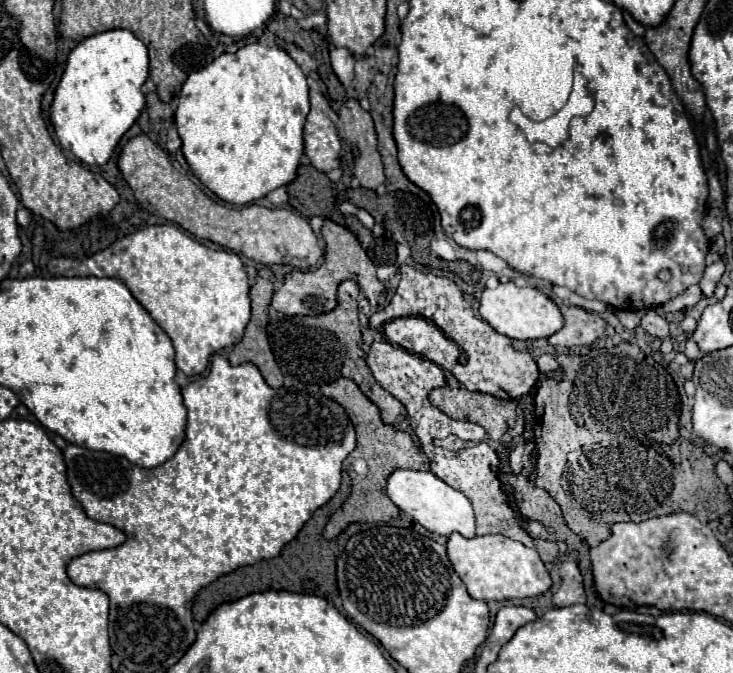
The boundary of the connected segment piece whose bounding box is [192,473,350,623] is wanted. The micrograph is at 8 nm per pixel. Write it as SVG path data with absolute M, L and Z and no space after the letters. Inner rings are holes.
M344 473L342 477L342 487L338 489L338 493L324 505L320 507L312 519L302 527L302 531L296 535L296 539L292 539L280 553L280 557L268 559L268 561L260 561L256 565L250 567L240 567L230 575L224 575L220 579L216 579L214 583L210 583L208 587L200 589L192 613L194 619L198 623L204 623L208 619L208 615L222 603L232 603L236 599L242 599L250 593L264 593L264 591L292 591L292 593L306 593L306 595L320 595L326 597L328 601L334 601L338 595L338 587L336 587L336 560L342 551L336 551L337 544L334 540L324 541L322 539L322 531L330 519L330 515L334 511L338 511L342 507L342 503L348 499L350 495L350 477ZM328 561L328 563L324 563ZM322 567L324 569L316 569Z

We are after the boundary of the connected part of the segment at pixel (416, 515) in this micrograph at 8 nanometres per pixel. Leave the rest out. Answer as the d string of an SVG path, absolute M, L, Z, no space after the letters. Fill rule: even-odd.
M398 469L388 479L388 497L396 503L400 511L410 515L414 521L418 521L422 527L436 535L450 537L454 531L458 531L462 537L476 537L474 535L474 511L470 501L450 485L446 485L442 479L438 479L430 471L404 471Z

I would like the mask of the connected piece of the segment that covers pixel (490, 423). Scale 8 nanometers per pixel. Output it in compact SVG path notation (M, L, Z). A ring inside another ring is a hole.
M440 387L434 389L430 393L430 403L436 405L440 411L444 411L448 417L452 419L460 419L460 421L470 421L470 423L478 423L486 429L488 437L494 441L500 441L502 435L514 427L516 423L516 403L514 401L504 401L486 393L472 393L466 387Z

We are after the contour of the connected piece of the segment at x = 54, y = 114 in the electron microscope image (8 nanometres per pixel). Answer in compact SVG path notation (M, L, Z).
M126 29L104 31L78 43L68 55L50 107L50 121L60 147L86 165L104 165L144 109L142 85L148 71L146 45Z

